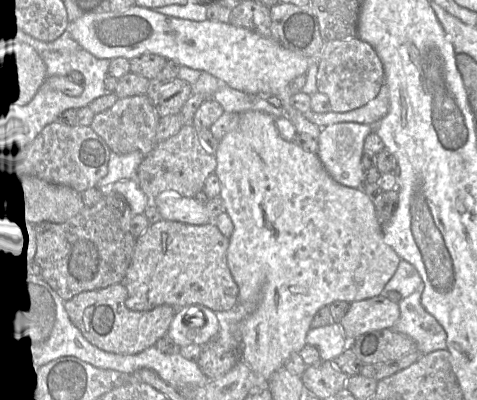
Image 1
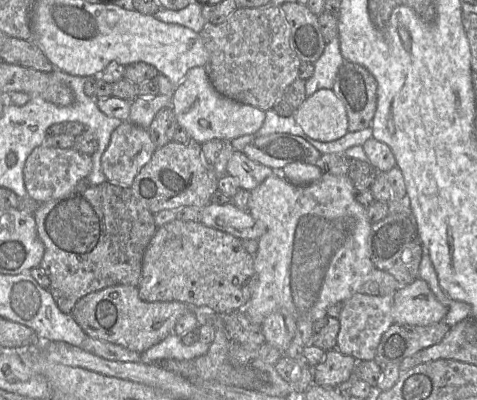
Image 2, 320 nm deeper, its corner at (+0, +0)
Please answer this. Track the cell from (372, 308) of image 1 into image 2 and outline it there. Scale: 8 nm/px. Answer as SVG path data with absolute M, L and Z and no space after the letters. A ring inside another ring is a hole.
M421 278L413 282L400 285L394 292L393 320L398 324L430 325L443 320L448 309L438 301L428 283Z

